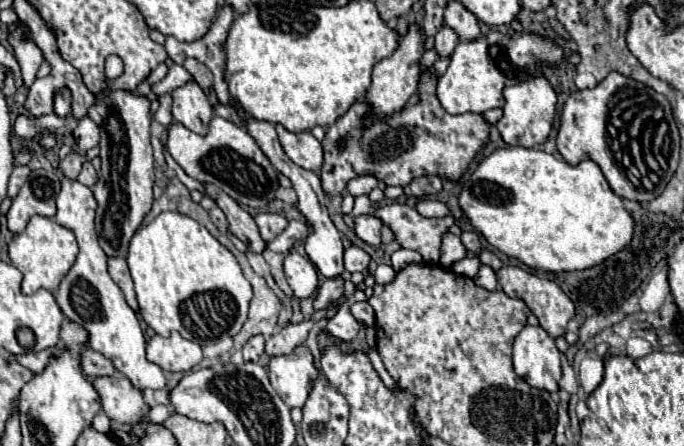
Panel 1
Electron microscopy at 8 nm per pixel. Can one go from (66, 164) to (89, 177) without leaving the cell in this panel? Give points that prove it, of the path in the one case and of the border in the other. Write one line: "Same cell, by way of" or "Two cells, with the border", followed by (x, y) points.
Two cells, with the border (77, 179), (79, 177), (79, 174), (81, 173), (83, 164), (86, 162), (86, 160)

